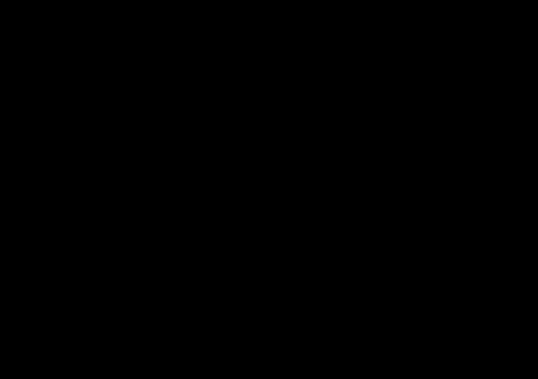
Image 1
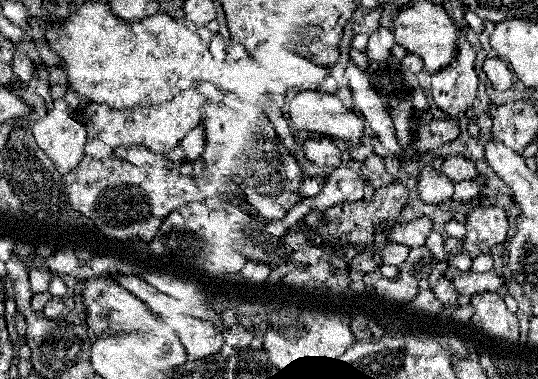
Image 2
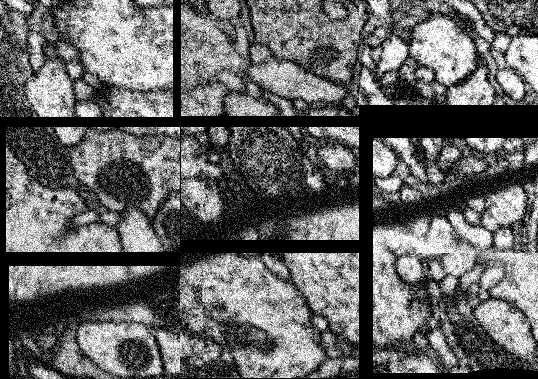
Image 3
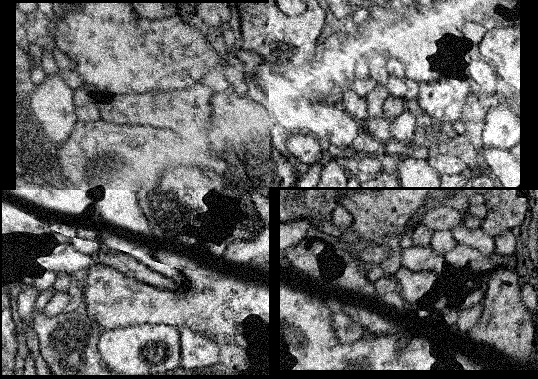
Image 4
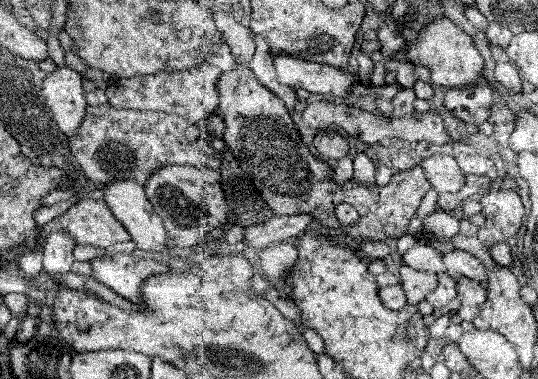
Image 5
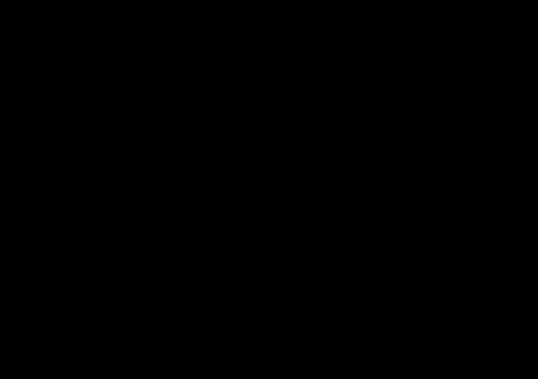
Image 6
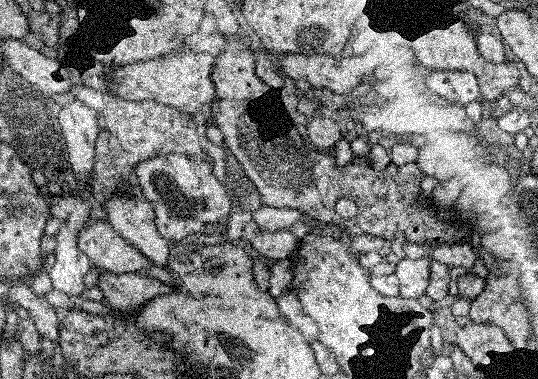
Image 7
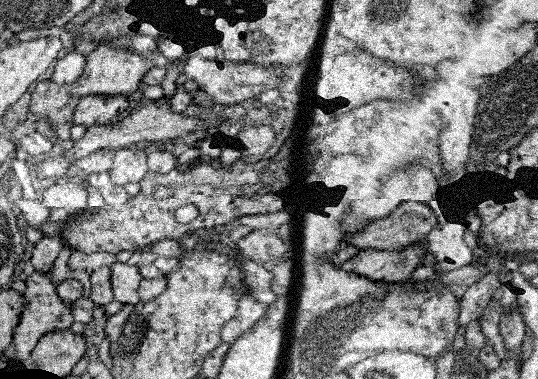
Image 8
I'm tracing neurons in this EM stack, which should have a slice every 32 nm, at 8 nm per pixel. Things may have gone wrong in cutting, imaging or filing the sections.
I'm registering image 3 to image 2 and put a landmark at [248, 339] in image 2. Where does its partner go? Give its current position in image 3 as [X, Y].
[219, 348]

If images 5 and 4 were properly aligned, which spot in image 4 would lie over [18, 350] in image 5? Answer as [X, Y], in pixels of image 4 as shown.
[44, 330]

